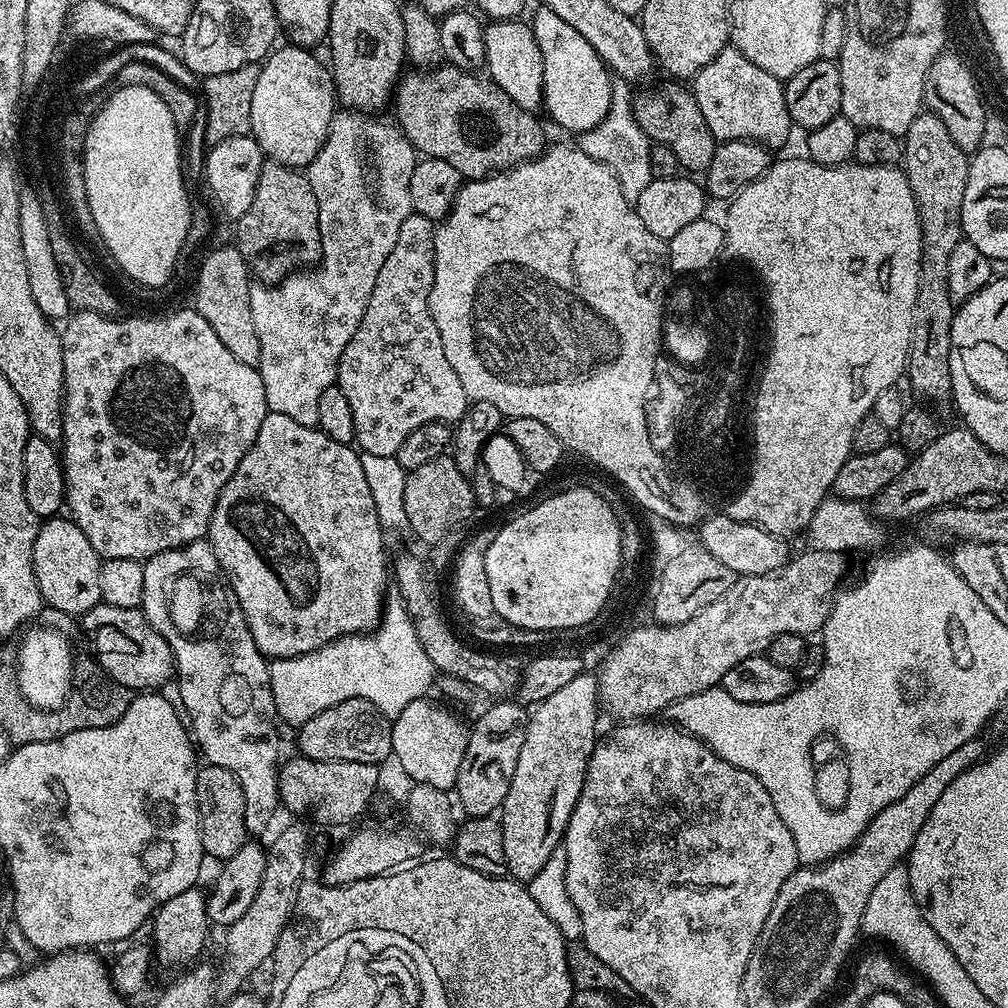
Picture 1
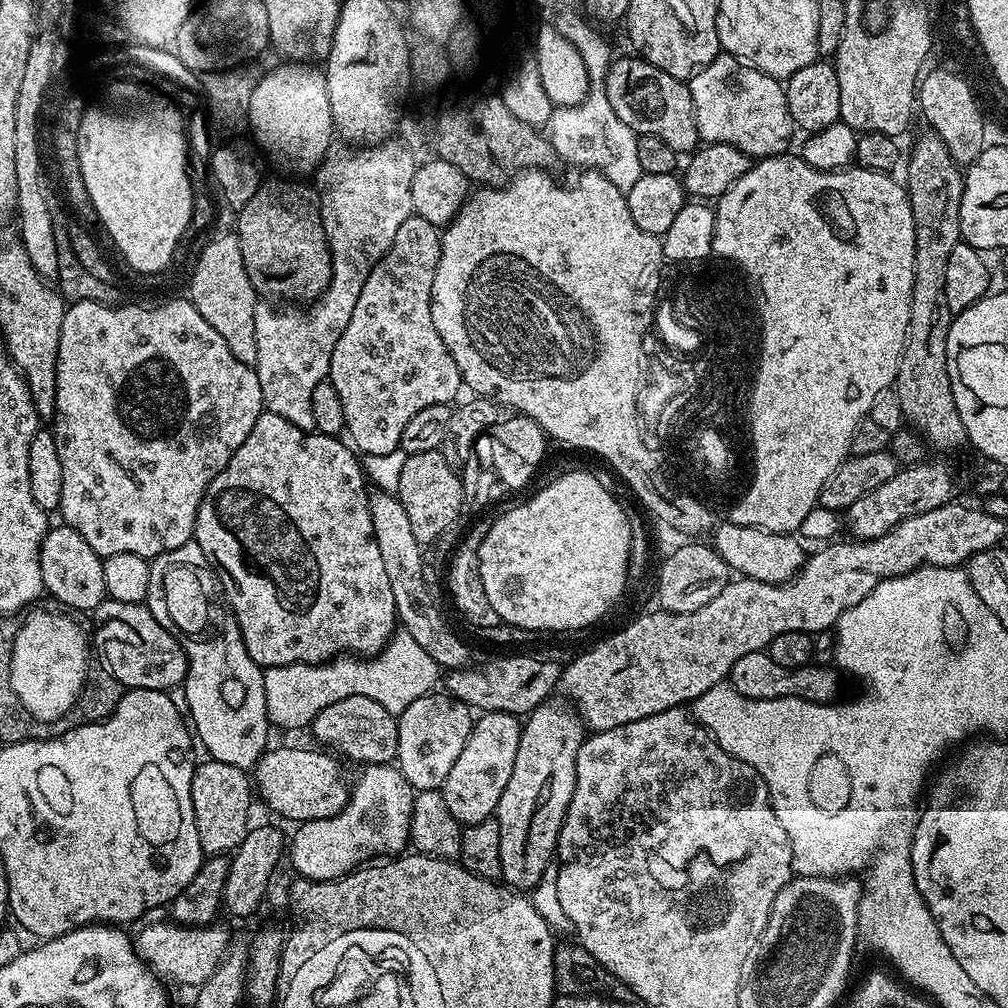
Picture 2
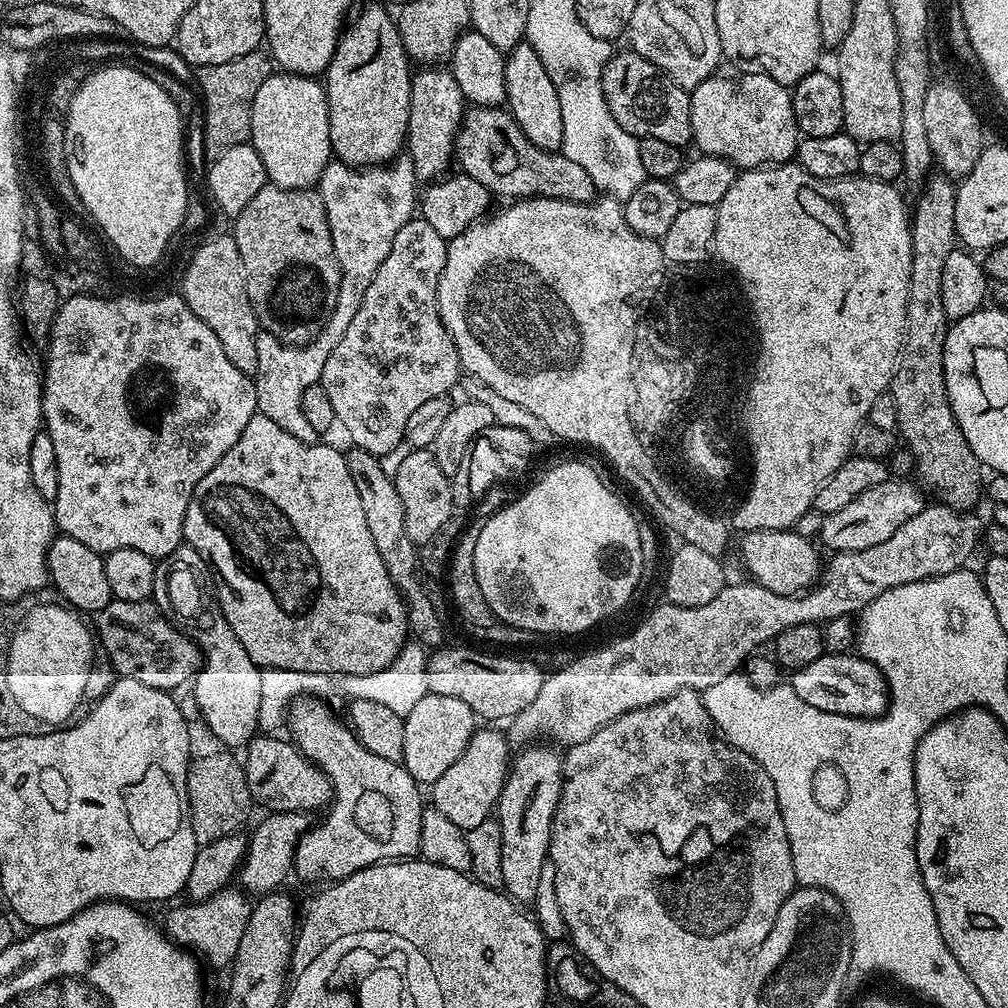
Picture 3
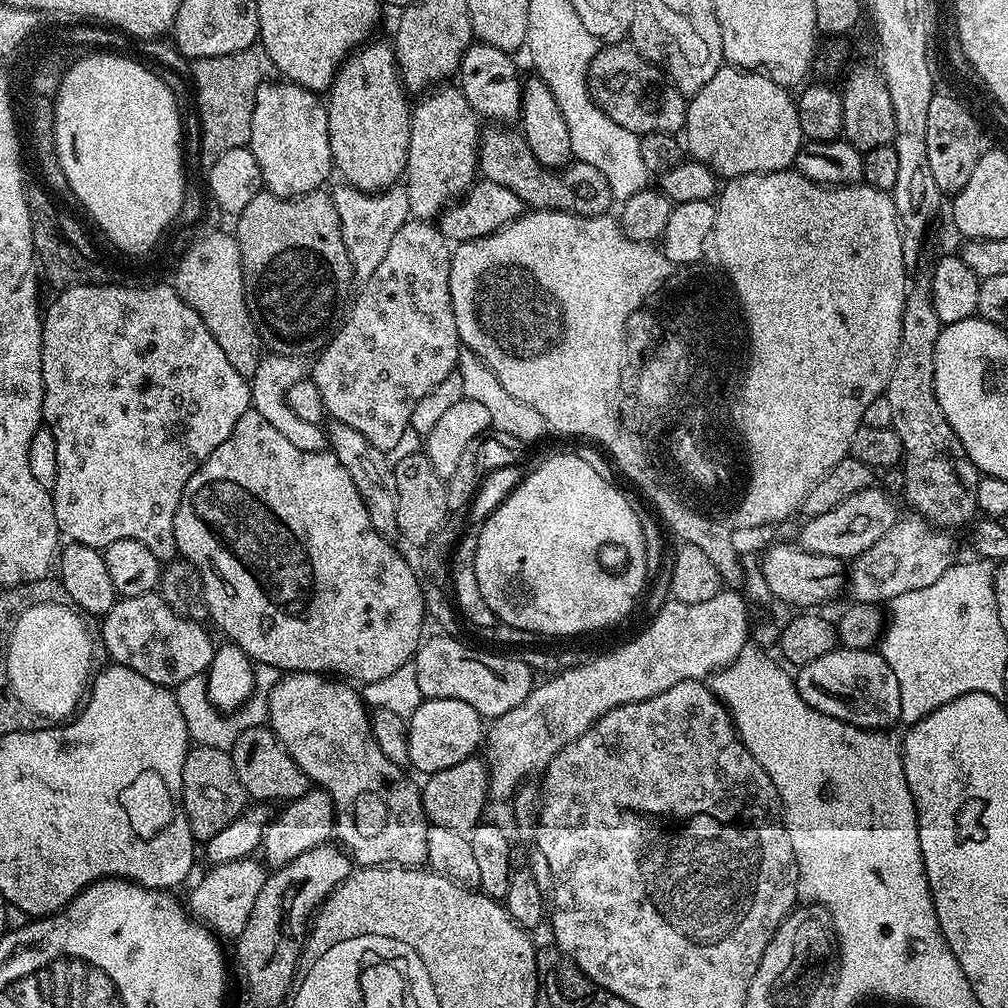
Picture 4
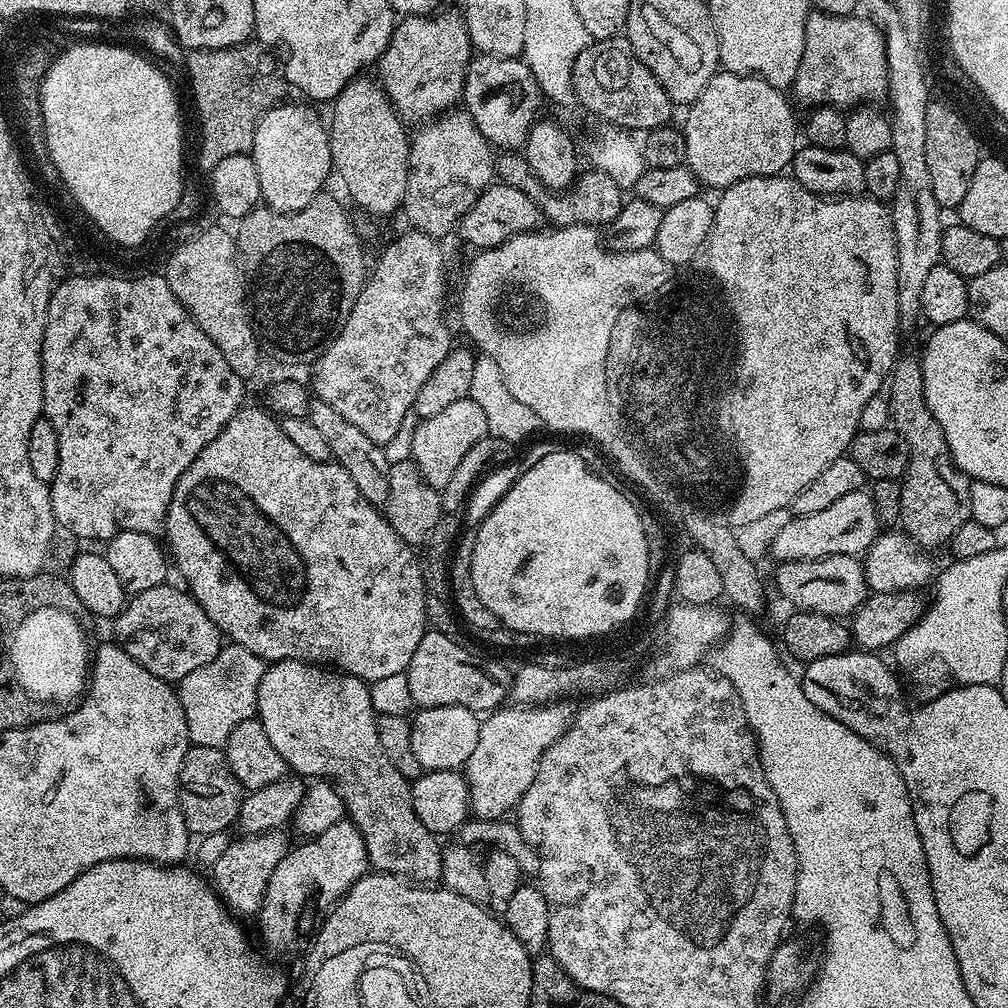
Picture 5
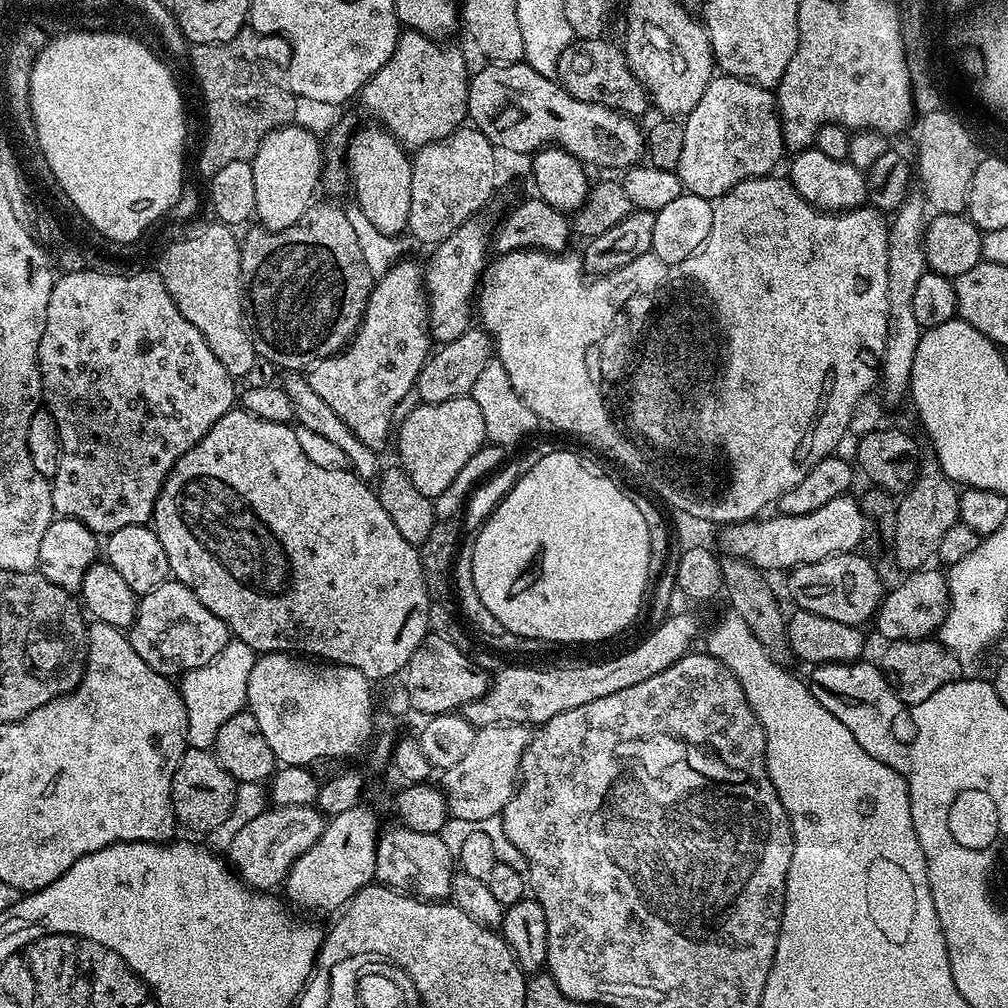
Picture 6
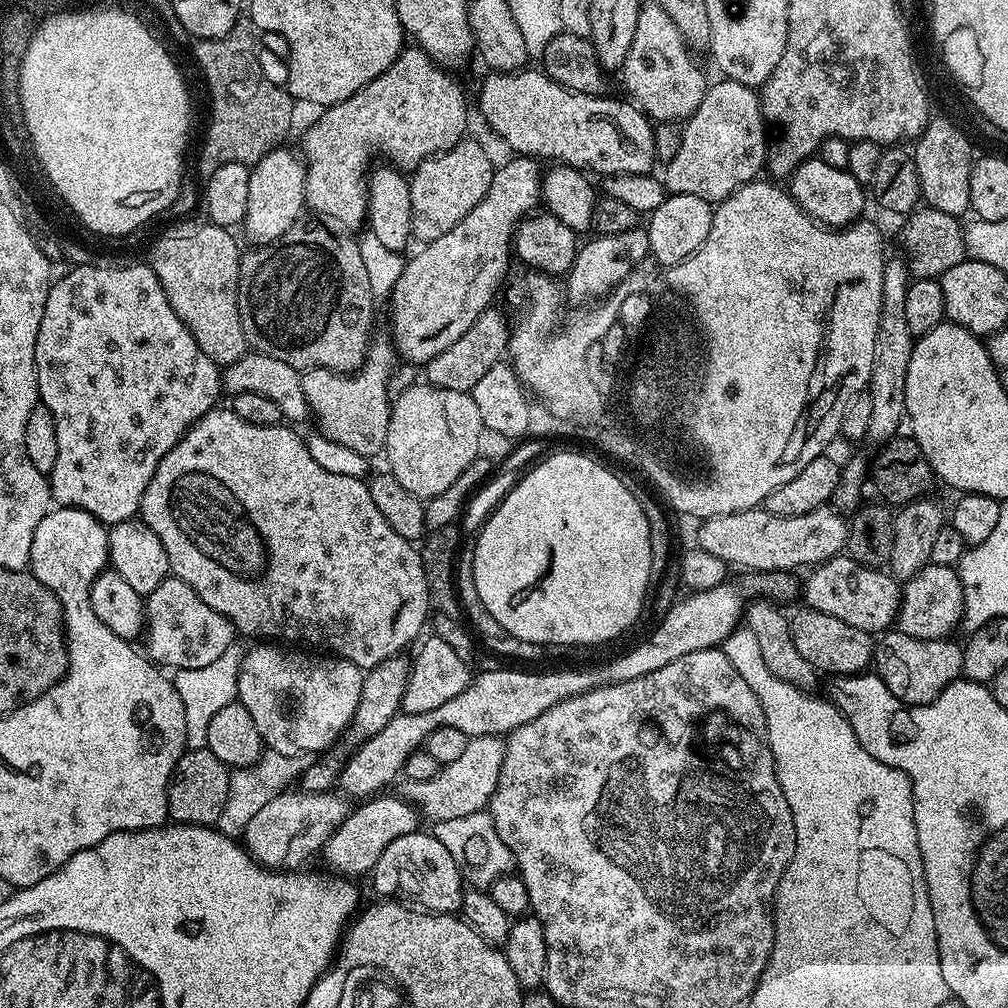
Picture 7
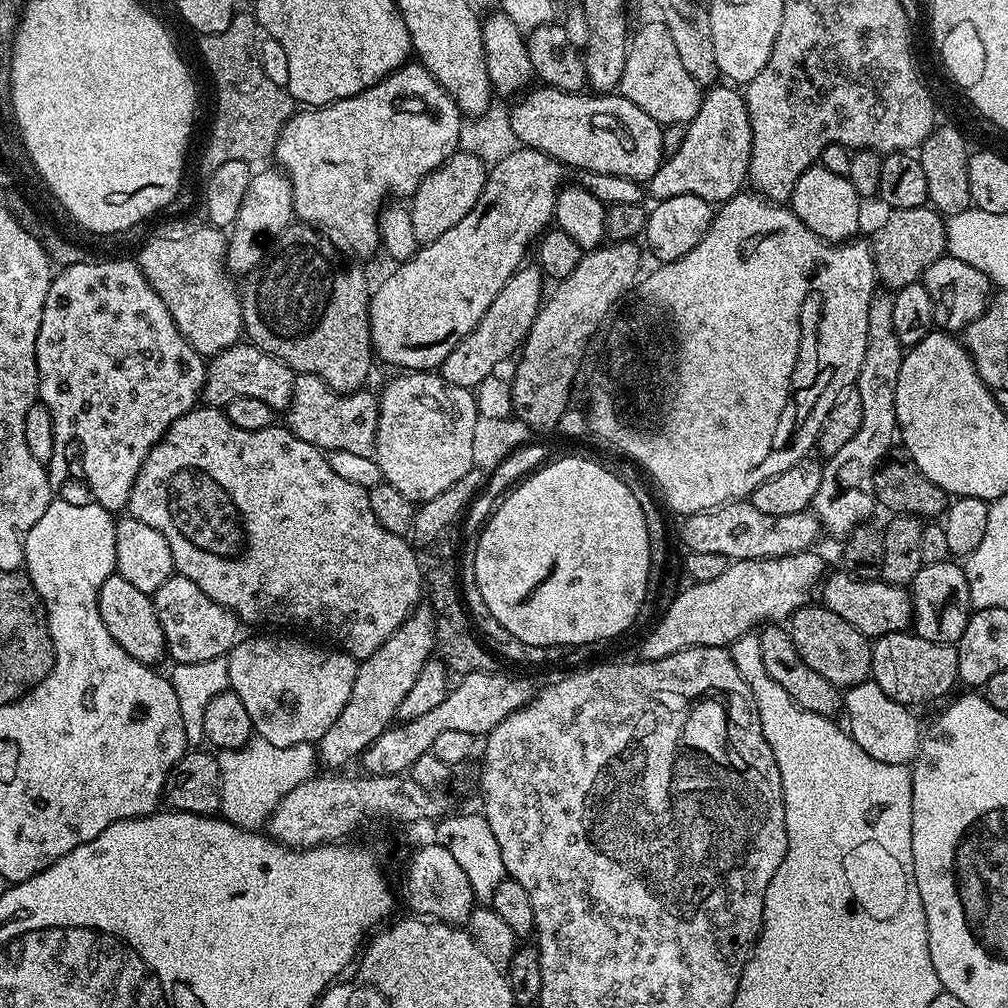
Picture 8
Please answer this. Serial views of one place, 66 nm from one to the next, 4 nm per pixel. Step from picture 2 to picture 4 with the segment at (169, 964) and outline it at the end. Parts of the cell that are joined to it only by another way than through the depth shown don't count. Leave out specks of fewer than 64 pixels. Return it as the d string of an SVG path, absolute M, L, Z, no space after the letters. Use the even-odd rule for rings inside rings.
M245 858L209 867L202 882L191 889L192 893L189 894L188 900L186 899L189 913L207 924L217 937L235 938L242 934L246 918L250 918L250 910L254 910L254 902L264 885L266 868L257 860Z

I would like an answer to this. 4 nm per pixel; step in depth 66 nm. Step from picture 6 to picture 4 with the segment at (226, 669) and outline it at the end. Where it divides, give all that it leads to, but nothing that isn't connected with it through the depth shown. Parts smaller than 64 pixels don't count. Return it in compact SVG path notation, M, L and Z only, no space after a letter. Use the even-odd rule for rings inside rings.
M256 664L255 669L254 682L256 685L252 687L252 697L244 703L241 708L227 714L221 712L208 696L208 682L204 676L186 678L186 682L175 685L174 691L176 701L178 702L178 710L182 710L182 718L186 718L186 730L188 731L189 737L191 737L199 747L230 750L236 744L236 739L241 736L247 728L259 728L268 724L268 696L271 695L276 684L279 683L282 673L280 669L270 666L269 664Z

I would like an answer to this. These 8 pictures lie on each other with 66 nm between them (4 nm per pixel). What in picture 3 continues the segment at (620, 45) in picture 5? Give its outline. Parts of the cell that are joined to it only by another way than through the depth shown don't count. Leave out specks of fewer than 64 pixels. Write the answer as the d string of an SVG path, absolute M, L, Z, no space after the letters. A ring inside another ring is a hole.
M631 50L615 53L600 74L610 112L618 126L636 139L659 138L681 148L692 139L691 95L672 82L665 72Z

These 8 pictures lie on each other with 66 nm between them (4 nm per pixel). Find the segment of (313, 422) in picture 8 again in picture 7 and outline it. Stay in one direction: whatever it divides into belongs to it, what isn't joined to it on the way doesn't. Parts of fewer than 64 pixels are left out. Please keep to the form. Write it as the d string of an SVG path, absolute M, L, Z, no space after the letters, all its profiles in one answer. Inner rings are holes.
M376 338L369 343L368 356L356 372L345 374L325 368L310 368L302 375L306 402L314 416L320 419L319 435L369 458L375 458L384 452L392 413L388 383L392 380L392 367L398 361L398 353L387 339L384 340Z

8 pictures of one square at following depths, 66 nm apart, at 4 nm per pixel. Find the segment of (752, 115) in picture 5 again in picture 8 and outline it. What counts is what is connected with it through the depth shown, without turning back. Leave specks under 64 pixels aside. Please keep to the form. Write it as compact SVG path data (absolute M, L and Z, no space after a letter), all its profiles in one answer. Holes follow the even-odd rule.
M709 87L703 93L698 114L686 126L686 142L647 181L646 192L653 196L653 201L690 194L709 202L723 202L741 195L740 187L745 187L752 153L750 114L743 95L735 87L720 87Z

